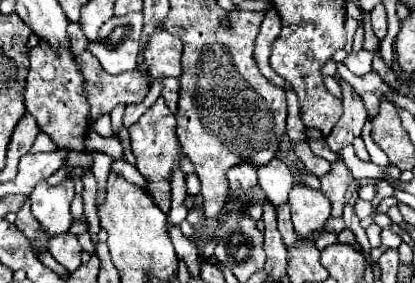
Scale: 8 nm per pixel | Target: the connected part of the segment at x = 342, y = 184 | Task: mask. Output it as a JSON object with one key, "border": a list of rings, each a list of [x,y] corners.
{"border":[[[337,158],[331,164],[331,170],[321,178],[321,192],[331,200],[331,206],[333,206],[331,216],[343,214],[345,194],[347,194],[347,188],[351,182],[353,182],[351,170],[345,166],[345,162],[341,158]]]}

